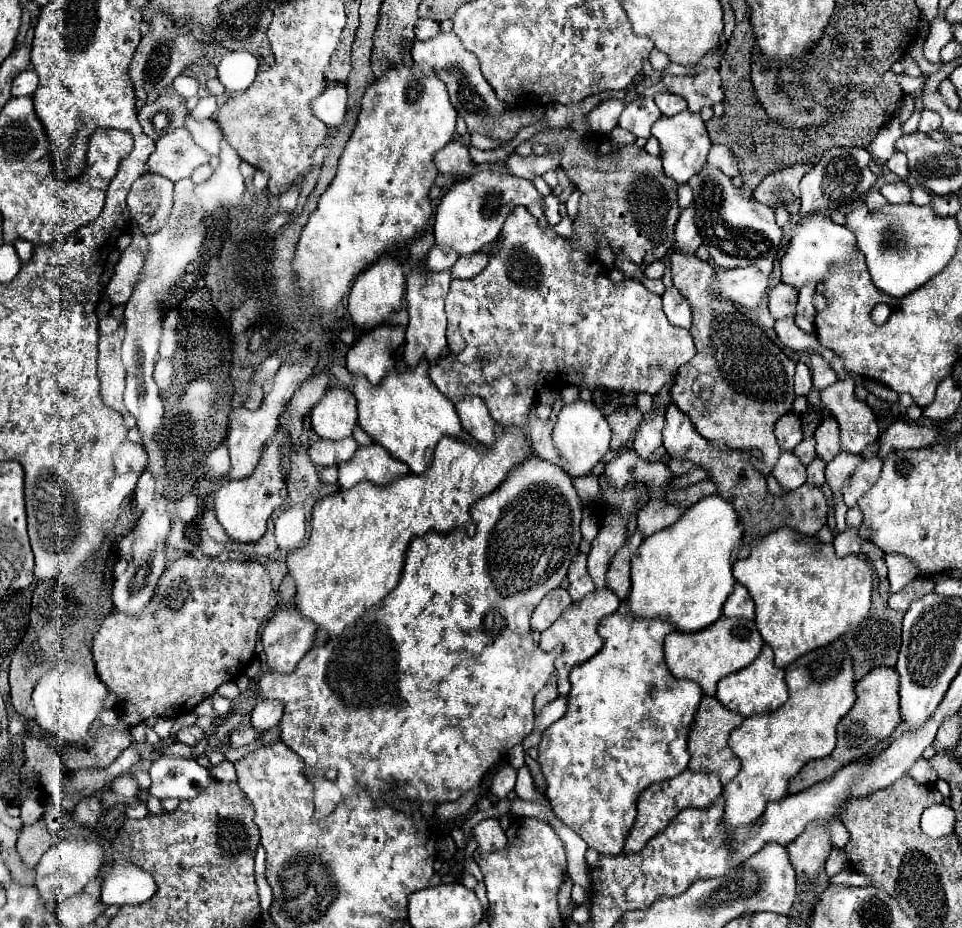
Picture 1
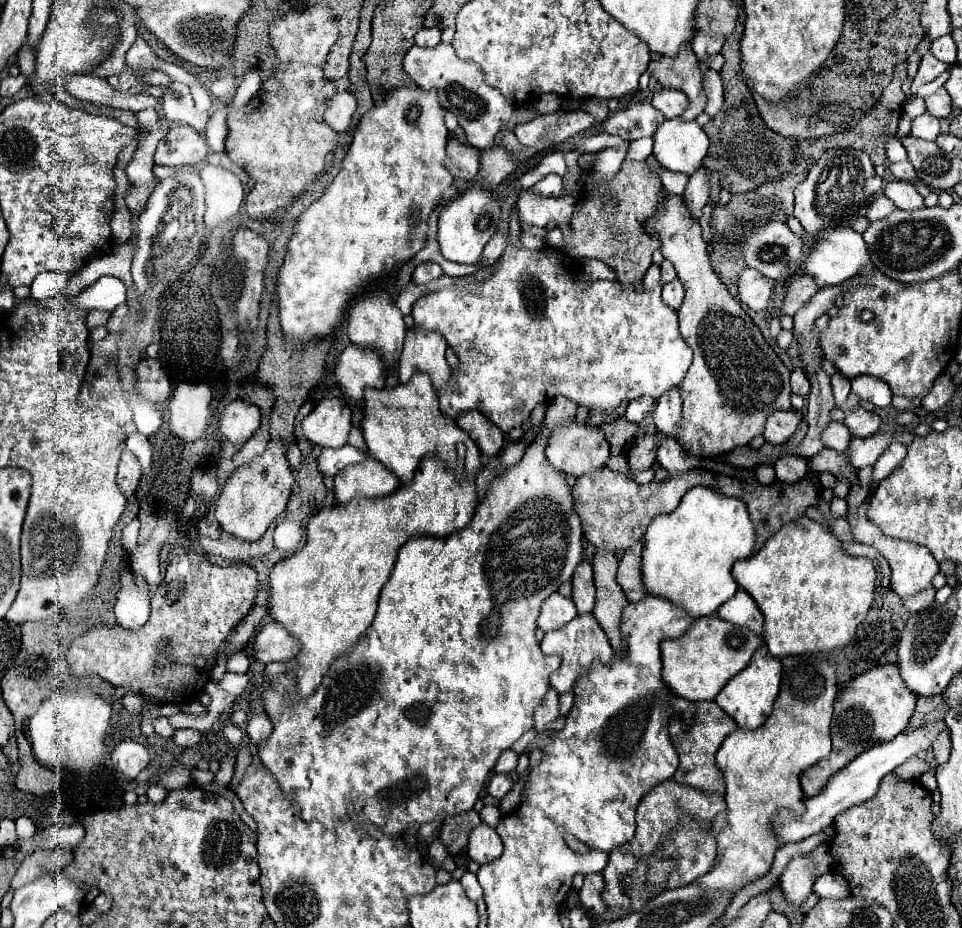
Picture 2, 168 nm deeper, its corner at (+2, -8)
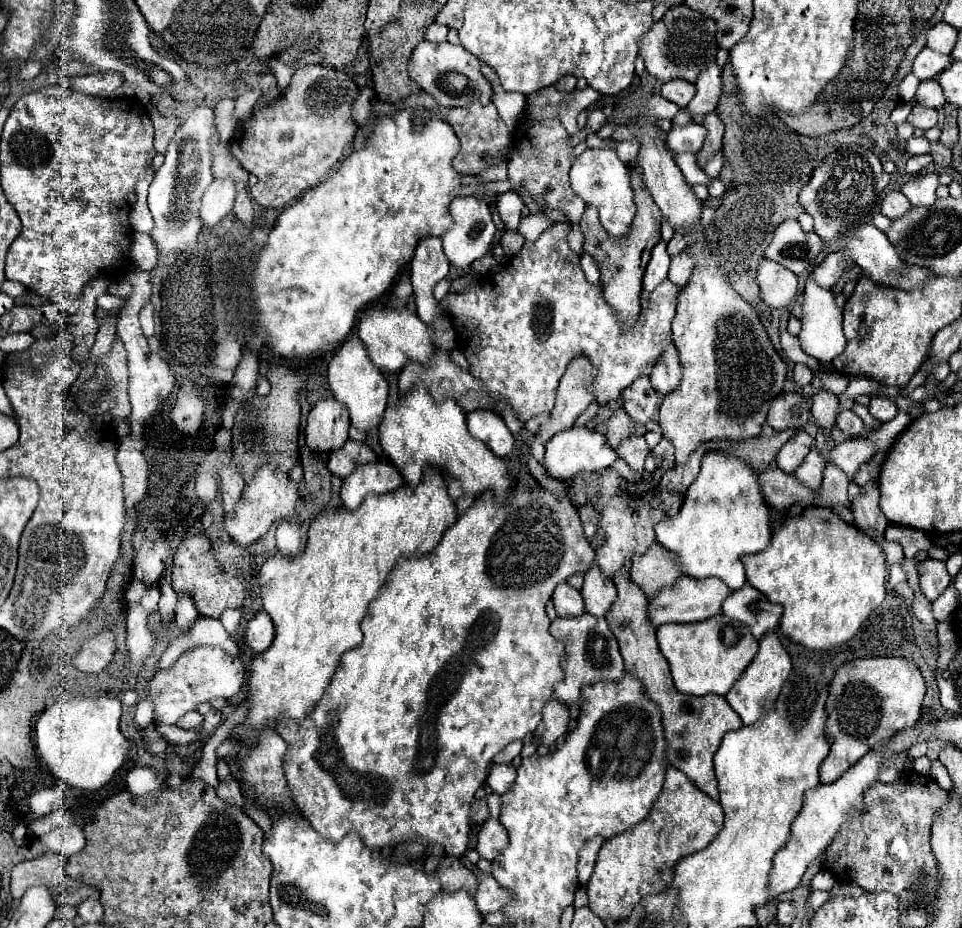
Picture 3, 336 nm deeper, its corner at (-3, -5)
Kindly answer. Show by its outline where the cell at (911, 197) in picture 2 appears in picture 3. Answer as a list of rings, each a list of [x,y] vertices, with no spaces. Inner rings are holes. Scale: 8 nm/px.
[[[928,173],[924,177],[912,177],[900,187],[900,191],[914,207],[930,207],[936,201],[936,187],[938,187],[938,175]]]

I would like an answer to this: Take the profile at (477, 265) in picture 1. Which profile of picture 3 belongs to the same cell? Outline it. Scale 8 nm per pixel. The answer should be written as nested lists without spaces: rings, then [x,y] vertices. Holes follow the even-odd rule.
[[[510,191],[510,193],[504,193],[498,197],[498,213],[500,213],[502,223],[506,225],[506,231],[518,231],[522,207],[524,207],[524,203],[516,191]]]

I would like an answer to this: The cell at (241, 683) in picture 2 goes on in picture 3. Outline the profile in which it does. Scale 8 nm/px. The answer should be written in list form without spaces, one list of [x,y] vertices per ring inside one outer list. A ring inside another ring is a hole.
[[[220,647],[190,649],[176,661],[172,669],[156,673],[148,681],[148,695],[154,697],[154,721],[164,725],[176,725],[184,713],[196,709],[196,705],[202,701],[200,697],[232,699],[244,687],[244,681],[246,669],[238,657],[228,655]]]

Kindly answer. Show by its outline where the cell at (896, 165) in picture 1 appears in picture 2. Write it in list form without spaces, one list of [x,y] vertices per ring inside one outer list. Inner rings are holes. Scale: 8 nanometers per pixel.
[[[909,160],[891,164],[891,174],[893,174],[897,180],[905,180],[905,182],[915,182],[915,180],[917,180],[915,168],[913,168],[913,164],[911,164]]]

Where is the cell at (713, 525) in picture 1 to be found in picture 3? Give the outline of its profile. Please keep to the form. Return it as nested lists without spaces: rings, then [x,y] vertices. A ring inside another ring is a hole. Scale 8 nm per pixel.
[[[710,451],[704,455],[700,473],[696,481],[688,487],[682,509],[676,517],[664,519],[656,523],[656,541],[674,555],[676,565],[680,567],[680,573],[694,579],[706,579],[706,577],[718,577],[722,579],[728,589],[736,591],[740,589],[744,579],[744,567],[740,563],[742,555],[760,553],[770,543],[770,513],[768,505],[764,503],[764,497],[756,483],[756,473],[740,459],[736,457],[724,457],[718,451]]]

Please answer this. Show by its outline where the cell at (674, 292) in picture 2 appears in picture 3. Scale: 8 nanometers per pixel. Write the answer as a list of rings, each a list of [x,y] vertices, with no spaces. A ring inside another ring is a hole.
[[[680,253],[678,257],[672,259],[672,265],[670,265],[670,273],[668,273],[668,279],[678,285],[678,287],[684,287],[688,283],[688,277],[690,277],[690,271],[692,271],[692,261],[690,261],[690,255],[688,253]]]

